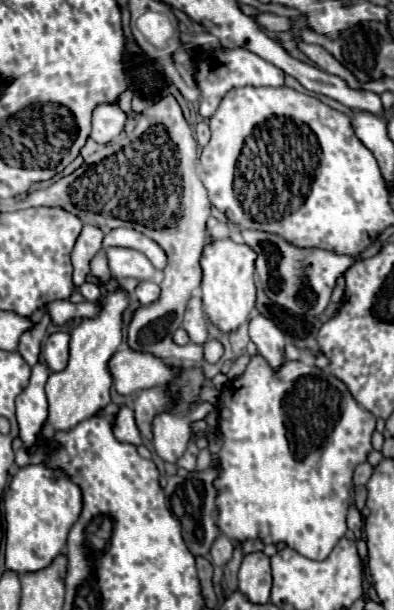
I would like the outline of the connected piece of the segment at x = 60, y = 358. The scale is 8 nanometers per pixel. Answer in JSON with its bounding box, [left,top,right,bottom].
[43,332,69,370]

